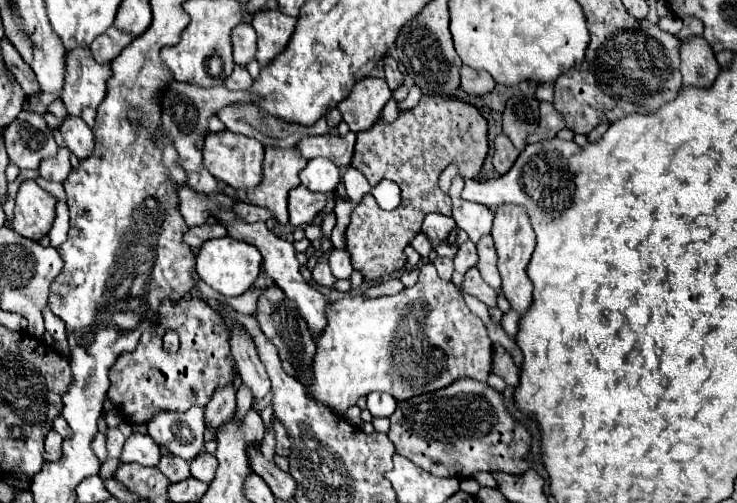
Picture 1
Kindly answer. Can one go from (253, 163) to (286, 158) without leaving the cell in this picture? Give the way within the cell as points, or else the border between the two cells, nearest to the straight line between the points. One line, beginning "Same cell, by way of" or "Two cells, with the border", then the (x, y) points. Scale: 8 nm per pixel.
Two cells, with the border (238, 190), (250, 192), (253, 189), (256, 189), (262, 182), (264, 182), (264, 148)

